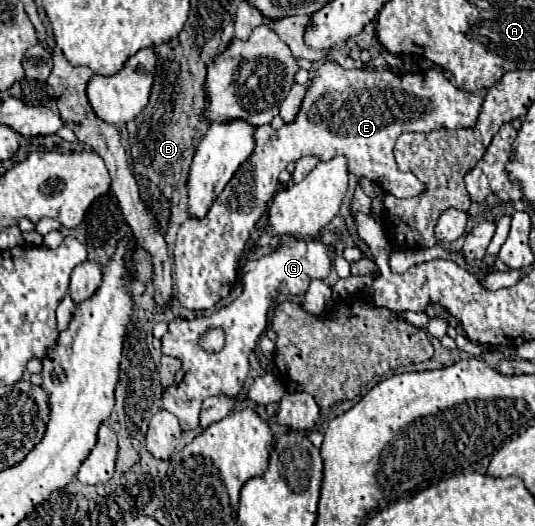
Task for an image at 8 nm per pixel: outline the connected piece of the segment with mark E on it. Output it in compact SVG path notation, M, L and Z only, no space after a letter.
M323 61L323 65L317 69L317 75L311 79L307 93L301 101L299 113L295 121L283 123L277 131L271 125L261 125L255 129L255 151L251 157L241 163L237 175L227 183L225 193L229 195L227 201L221 201L221 197L215 199L211 205L207 217L203 221L185 221L177 233L175 249L173 249L173 283L177 289L177 301L187 309L211 309L215 303L219 303L223 297L229 295L231 287L235 285L237 271L239 271L239 257L245 249L245 243L255 229L255 223L267 209L267 201L275 195L275 187L279 183L279 173L293 161L297 161L303 155L315 155L319 161L329 161L335 155L347 155L349 159L349 173L357 177L367 177L373 183L379 183L387 193L407 199L415 197L425 191L425 185L413 175L403 173L397 169L397 163L393 161L393 145L395 139L401 133L407 131L419 131L427 133L433 129L455 129L465 127L473 129L479 117L483 105L483 97L467 93L459 87L455 87L443 71L429 69L425 73L407 73L407 75L395 75L389 69L343 69L337 61Z

